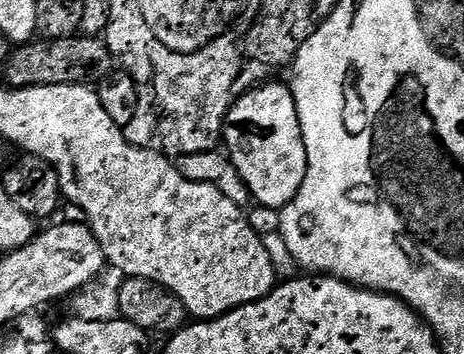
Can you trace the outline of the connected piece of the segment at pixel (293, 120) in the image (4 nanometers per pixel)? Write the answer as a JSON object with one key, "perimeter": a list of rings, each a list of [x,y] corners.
{"perimeter":[[[286,83],[267,84],[241,96],[234,101],[223,125],[222,143],[226,155],[237,174],[241,174],[258,207],[282,210],[297,198],[307,173],[305,142],[295,96]]]}

